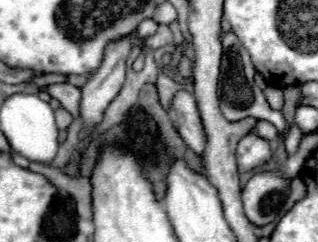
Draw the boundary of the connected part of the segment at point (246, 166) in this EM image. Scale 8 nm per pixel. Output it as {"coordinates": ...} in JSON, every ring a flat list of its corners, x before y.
{"coordinates":[[246,134,238,140,236,146,236,162,238,162,238,172,248,172,256,166,266,164,272,158,270,144,260,138,258,134]]}

